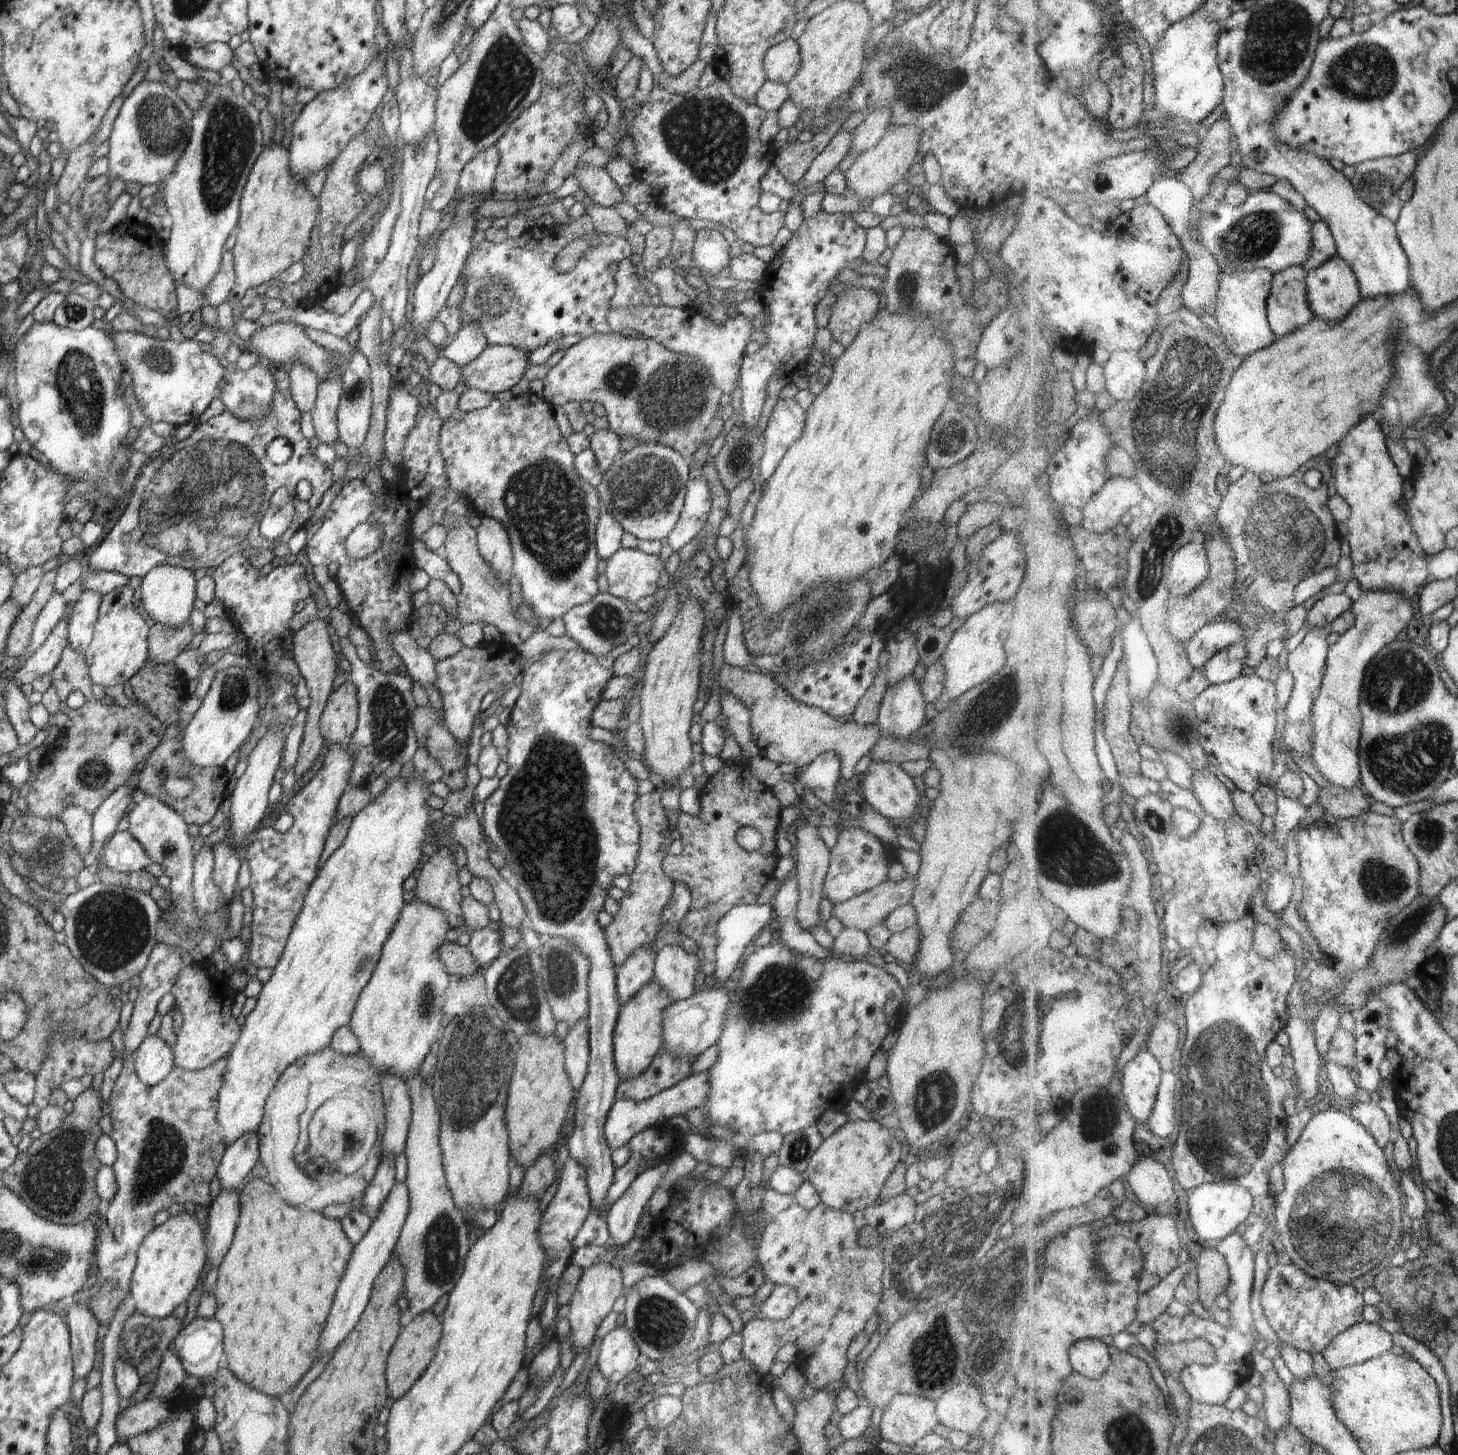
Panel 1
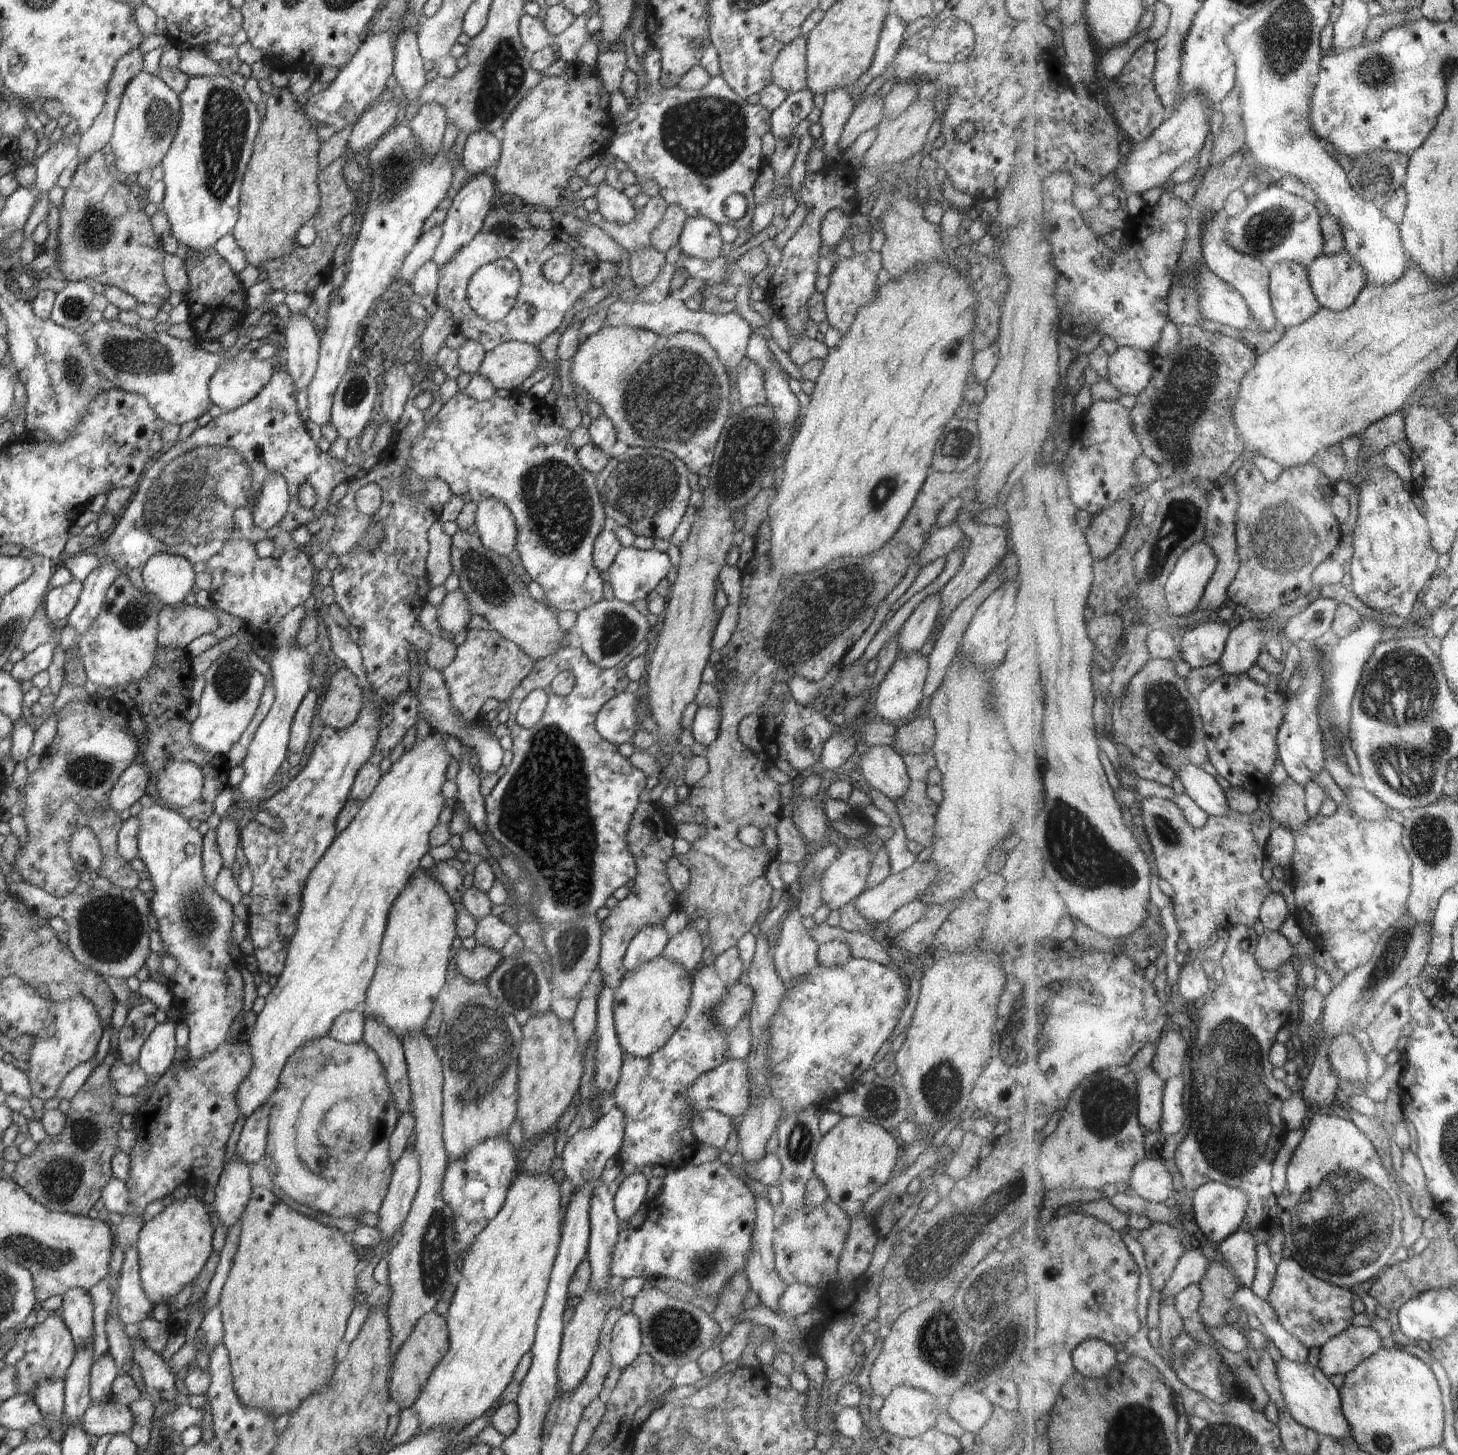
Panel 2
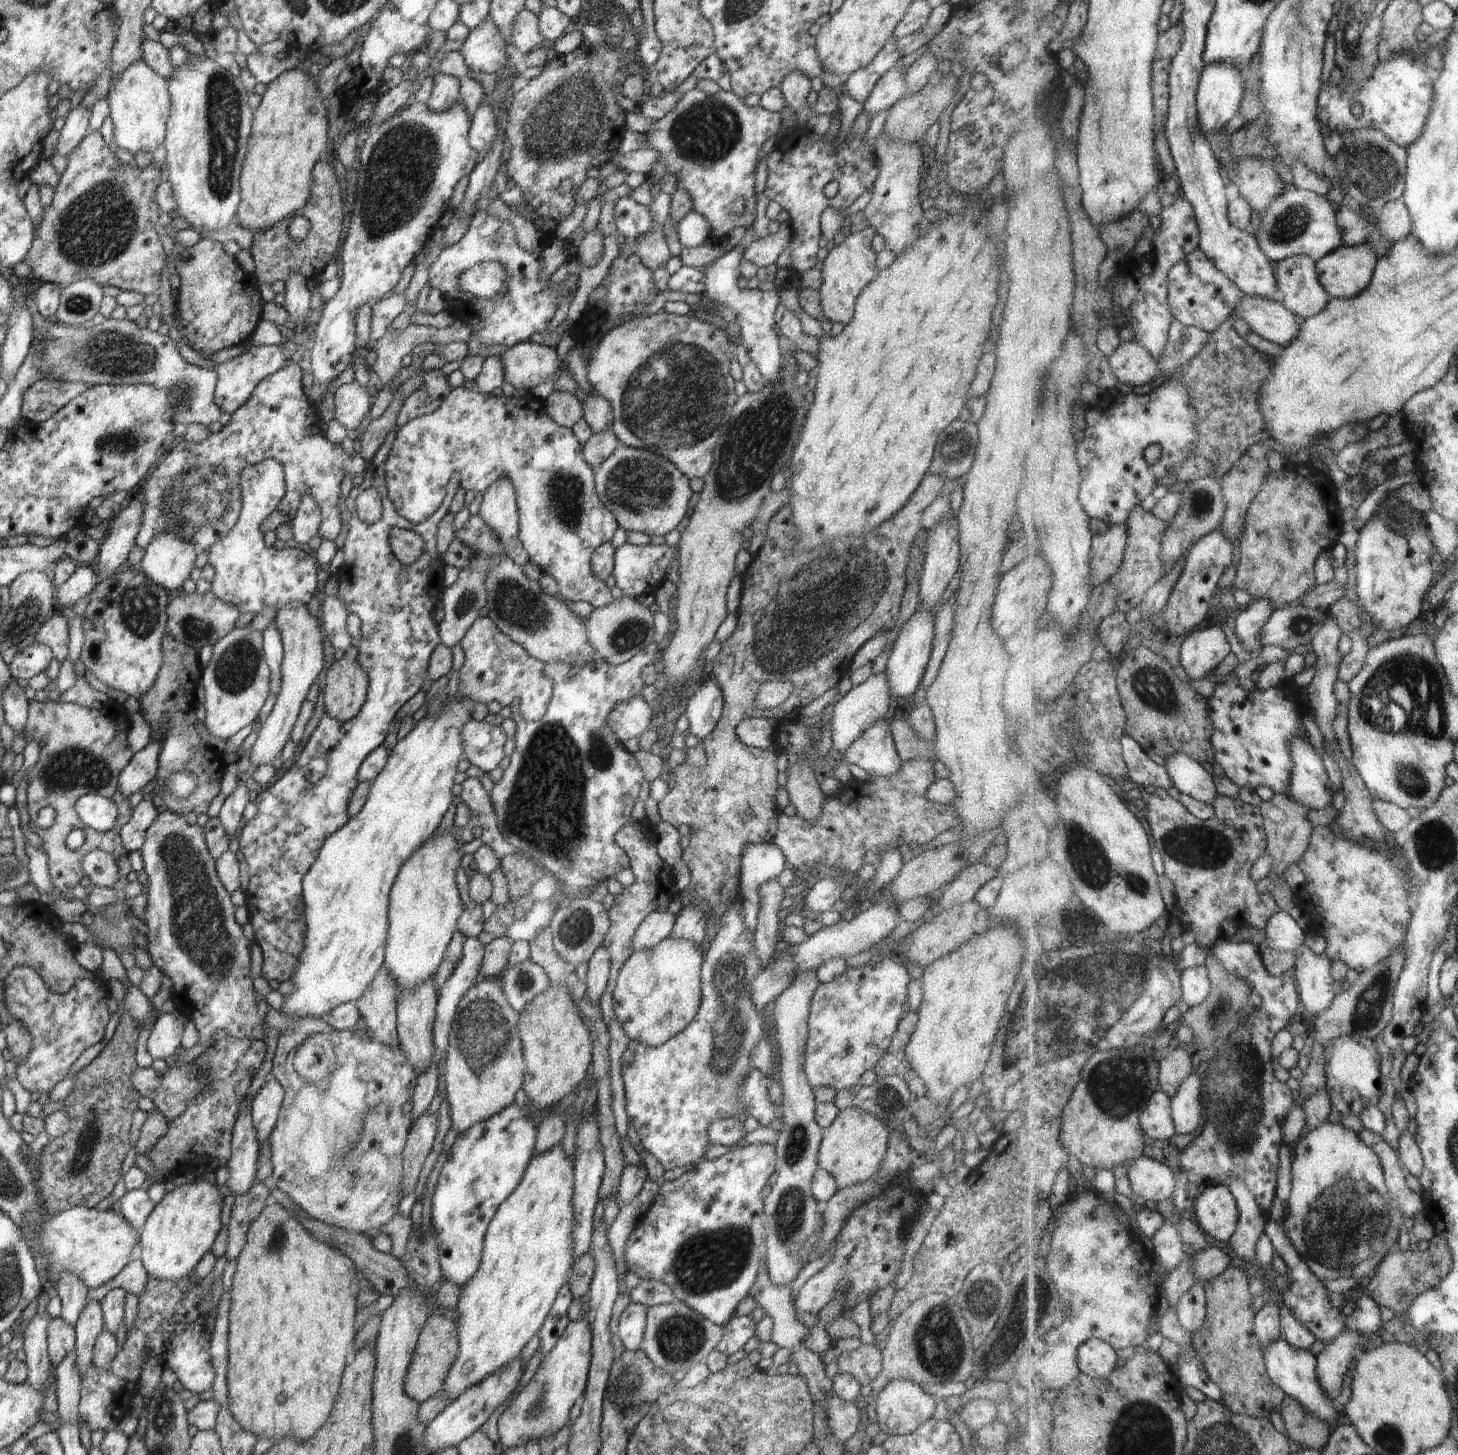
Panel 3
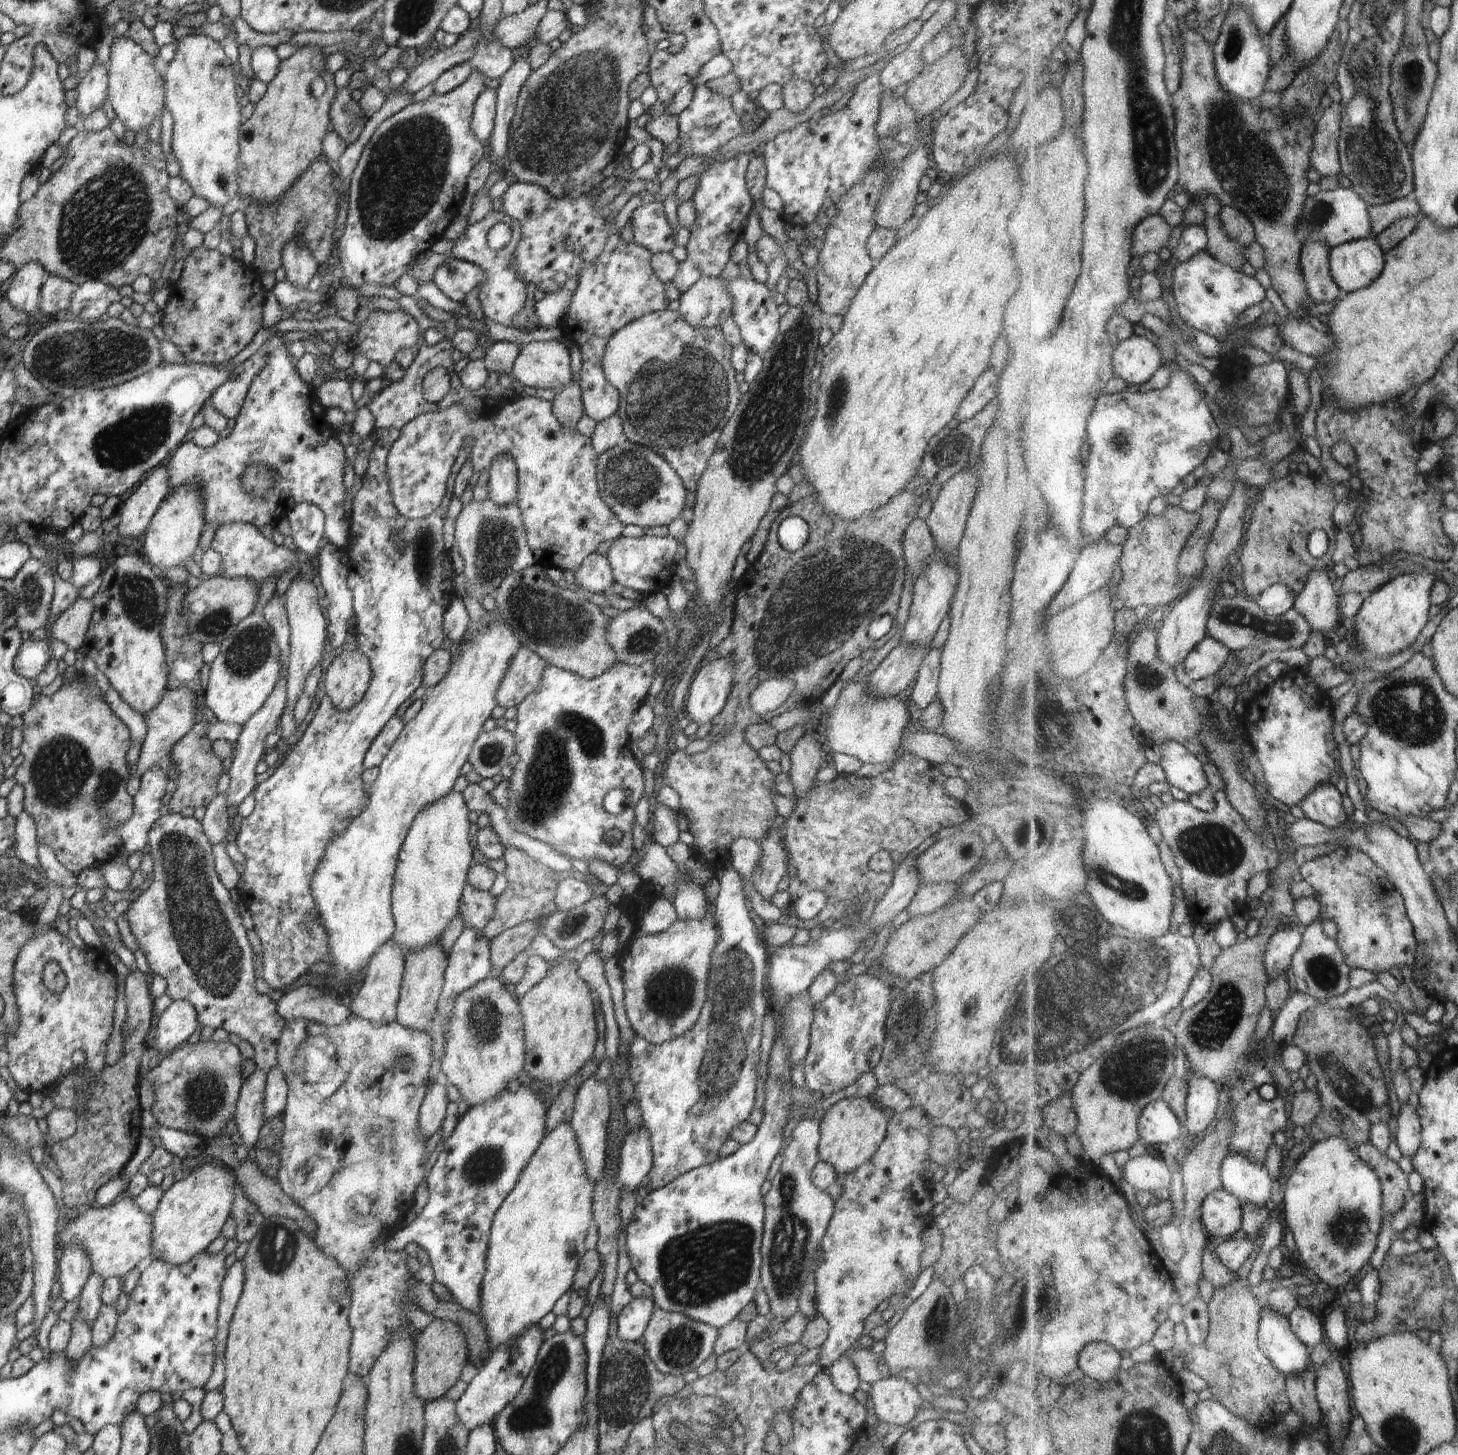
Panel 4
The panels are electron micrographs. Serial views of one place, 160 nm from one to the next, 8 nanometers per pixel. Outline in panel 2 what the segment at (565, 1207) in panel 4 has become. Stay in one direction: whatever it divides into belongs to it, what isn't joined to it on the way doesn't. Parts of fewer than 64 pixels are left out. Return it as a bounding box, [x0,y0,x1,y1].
[412,1171,562,1434]

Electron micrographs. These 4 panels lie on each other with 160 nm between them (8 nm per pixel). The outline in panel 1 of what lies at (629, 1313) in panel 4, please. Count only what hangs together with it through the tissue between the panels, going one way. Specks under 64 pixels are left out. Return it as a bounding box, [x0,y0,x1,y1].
[597,1325,642,1383]

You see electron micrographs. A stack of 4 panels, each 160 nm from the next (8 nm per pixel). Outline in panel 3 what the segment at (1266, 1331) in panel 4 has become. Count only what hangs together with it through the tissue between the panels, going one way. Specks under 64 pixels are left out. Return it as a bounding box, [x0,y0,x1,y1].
[1265,1336,1338,1424]

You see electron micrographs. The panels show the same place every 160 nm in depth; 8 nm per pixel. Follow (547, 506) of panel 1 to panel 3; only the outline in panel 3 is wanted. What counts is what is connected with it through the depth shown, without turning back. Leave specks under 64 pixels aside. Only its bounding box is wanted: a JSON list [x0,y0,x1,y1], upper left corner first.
[382,386,619,607]

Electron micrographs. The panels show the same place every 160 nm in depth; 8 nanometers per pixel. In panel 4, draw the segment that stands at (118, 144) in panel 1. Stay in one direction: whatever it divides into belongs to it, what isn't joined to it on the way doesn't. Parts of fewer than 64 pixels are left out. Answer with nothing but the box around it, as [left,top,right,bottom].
[107,35,165,131]

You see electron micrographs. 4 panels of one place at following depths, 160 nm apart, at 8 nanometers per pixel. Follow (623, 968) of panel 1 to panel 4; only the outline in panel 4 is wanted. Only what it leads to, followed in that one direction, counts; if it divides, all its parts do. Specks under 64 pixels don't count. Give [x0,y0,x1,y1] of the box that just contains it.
[636,899,677,936]

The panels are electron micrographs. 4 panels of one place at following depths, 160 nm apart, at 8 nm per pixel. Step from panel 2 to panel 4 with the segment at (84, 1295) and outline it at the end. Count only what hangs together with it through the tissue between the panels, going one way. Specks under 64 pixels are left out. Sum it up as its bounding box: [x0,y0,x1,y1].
[57,1246,91,1302]

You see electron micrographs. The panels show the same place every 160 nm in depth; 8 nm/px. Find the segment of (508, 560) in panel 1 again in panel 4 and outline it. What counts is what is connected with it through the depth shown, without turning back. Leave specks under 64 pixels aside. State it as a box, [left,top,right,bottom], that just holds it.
[488,456,518,506]

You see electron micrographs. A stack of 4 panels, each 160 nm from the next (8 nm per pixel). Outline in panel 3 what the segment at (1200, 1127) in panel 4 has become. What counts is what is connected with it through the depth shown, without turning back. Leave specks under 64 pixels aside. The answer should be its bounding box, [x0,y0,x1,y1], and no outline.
[1172,1074,1204,1134]

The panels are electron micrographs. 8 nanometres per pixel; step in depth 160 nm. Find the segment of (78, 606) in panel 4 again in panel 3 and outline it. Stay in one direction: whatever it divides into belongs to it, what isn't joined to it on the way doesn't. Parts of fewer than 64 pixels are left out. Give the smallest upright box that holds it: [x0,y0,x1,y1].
[34,611,69,663]

